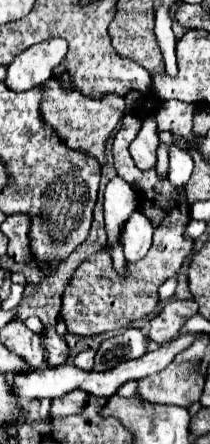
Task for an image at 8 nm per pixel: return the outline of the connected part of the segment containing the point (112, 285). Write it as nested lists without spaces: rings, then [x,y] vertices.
[[[125,115],[122,126],[114,138],[112,154],[114,166],[120,178],[126,182],[138,182],[140,186],[140,206],[142,214],[150,218],[154,226],[154,244],[146,258],[136,264],[128,264],[130,276],[118,276],[112,268],[110,254],[106,250],[92,254],[86,262],[82,262],[66,290],[62,292],[62,308],[60,318],[66,324],[70,334],[78,336],[94,336],[110,330],[122,330],[128,322],[148,316],[158,304],[158,286],[162,286],[168,278],[176,276],[182,262],[192,254],[192,240],[186,240],[182,232],[190,222],[190,206],[184,196],[184,188],[174,188],[168,180],[160,182],[156,170],[140,172],[134,166],[134,160],[128,152],[130,142],[136,138],[141,129],[141,122],[134,115]]]

